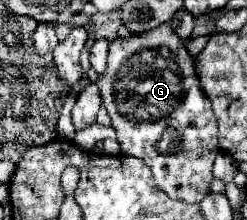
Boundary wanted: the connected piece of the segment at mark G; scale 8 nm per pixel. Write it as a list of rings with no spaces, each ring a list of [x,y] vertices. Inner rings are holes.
[[[164,23],[138,37],[112,39],[106,71],[96,85],[116,129],[120,151],[146,161],[156,185],[168,197],[200,203],[212,181],[218,123],[206,93],[200,89],[194,61],[172,27]]]

